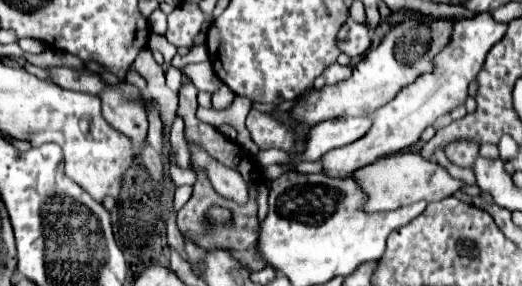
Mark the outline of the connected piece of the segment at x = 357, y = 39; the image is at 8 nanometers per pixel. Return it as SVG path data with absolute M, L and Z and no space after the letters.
M347 20L343 24L343 28L339 30L339 36L337 36L337 46L341 52L349 54L351 58L353 56L361 56L367 52L367 48L371 46L371 38L369 38L369 30L355 22L355 20Z

